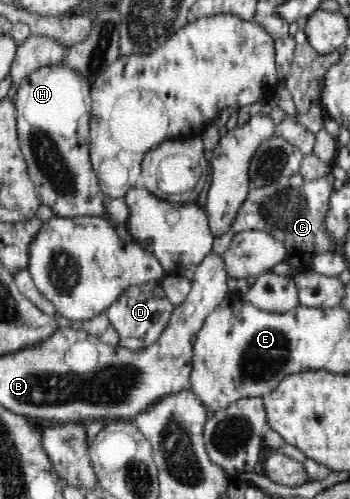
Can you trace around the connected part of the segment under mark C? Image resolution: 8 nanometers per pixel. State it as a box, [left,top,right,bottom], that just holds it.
[212,165,333,273]

